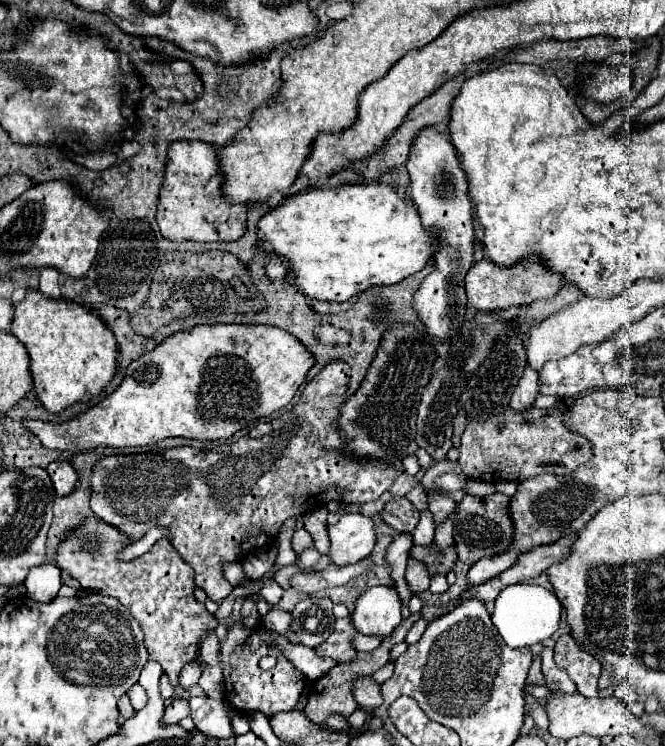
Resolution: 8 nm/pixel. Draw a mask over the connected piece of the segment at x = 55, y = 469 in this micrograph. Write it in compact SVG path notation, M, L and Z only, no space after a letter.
M56 460L46 470L48 470L48 474L50 474L52 482L54 482L54 488L56 488L58 496L68 496L76 488L78 474L76 474L76 470L74 470L74 466L70 462Z

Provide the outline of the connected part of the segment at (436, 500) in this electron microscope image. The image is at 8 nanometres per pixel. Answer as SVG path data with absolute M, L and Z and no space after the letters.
M430 492L428 494L428 508L434 514L436 526L440 526L444 522L444 518L456 508L456 502L450 494L442 494L442 492Z

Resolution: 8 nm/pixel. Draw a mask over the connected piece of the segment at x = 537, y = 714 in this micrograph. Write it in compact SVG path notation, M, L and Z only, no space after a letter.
M534 698L534 702L532 702L532 706L530 706L530 716L534 718L534 724L538 726L538 728L548 728L548 716L546 716L546 710L540 706L540 702Z

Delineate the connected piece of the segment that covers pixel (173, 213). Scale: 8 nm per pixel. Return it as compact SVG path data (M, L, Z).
M174 140L168 148L168 162L158 196L156 222L162 236L172 242L226 242L242 238L246 232L246 206L226 204L220 184L216 146L200 140Z

